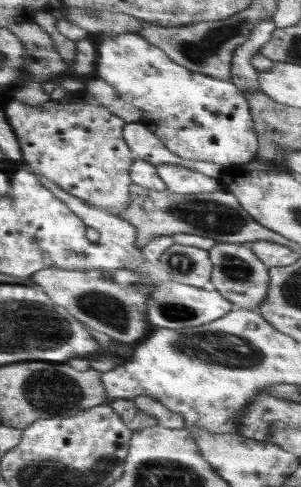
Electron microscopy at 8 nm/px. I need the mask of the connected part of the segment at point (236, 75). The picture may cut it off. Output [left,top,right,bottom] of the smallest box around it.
[231,17,276,95]

